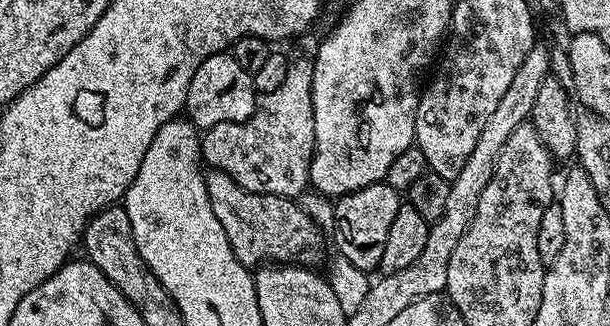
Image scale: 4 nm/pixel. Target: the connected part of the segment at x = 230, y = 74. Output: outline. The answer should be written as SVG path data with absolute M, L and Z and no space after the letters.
M221 53L206 57L198 65L198 73L188 86L184 111L190 122L198 129L207 129L223 123L241 123L256 111L258 92L252 84L252 75L234 61L231 53Z

